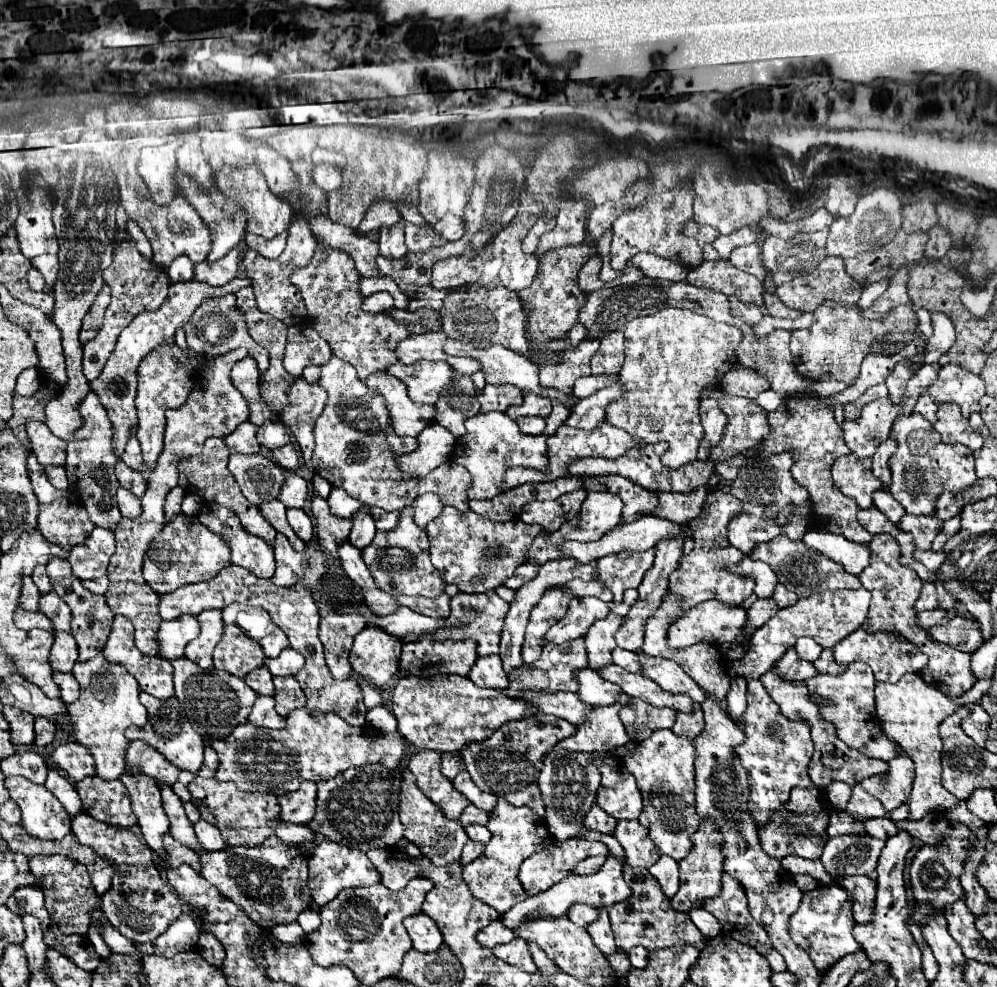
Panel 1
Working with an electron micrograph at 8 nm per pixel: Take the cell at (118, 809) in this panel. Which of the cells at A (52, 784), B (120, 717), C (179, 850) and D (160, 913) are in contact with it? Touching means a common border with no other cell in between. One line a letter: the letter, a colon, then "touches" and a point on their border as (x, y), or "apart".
A: touches (78, 796)
B: touches (106, 779)
C: apart
D: touches (104, 822)

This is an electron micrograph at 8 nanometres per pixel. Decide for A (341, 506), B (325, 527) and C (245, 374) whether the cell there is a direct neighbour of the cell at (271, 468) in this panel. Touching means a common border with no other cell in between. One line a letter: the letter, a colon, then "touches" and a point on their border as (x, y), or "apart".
A: apart
B: apart
C: apart

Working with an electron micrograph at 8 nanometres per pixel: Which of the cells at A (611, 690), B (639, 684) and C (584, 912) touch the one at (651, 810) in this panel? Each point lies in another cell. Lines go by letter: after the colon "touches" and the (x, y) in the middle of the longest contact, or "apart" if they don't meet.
A: apart
B: apart
C: apart

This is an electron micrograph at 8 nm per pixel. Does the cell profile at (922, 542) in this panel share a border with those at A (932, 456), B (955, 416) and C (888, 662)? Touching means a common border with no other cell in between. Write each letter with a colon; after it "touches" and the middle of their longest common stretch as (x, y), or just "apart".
A: touches (919, 516)
B: apart
C: apart

